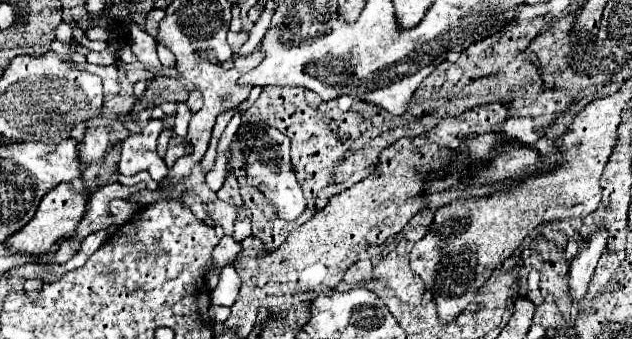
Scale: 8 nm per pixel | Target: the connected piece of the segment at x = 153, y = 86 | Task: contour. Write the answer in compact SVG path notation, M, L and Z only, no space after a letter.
M158 76L148 82L144 96L136 100L130 114L136 116L150 106L158 106L162 102L182 102L182 100L188 100L188 90L184 88L184 84L178 78Z

